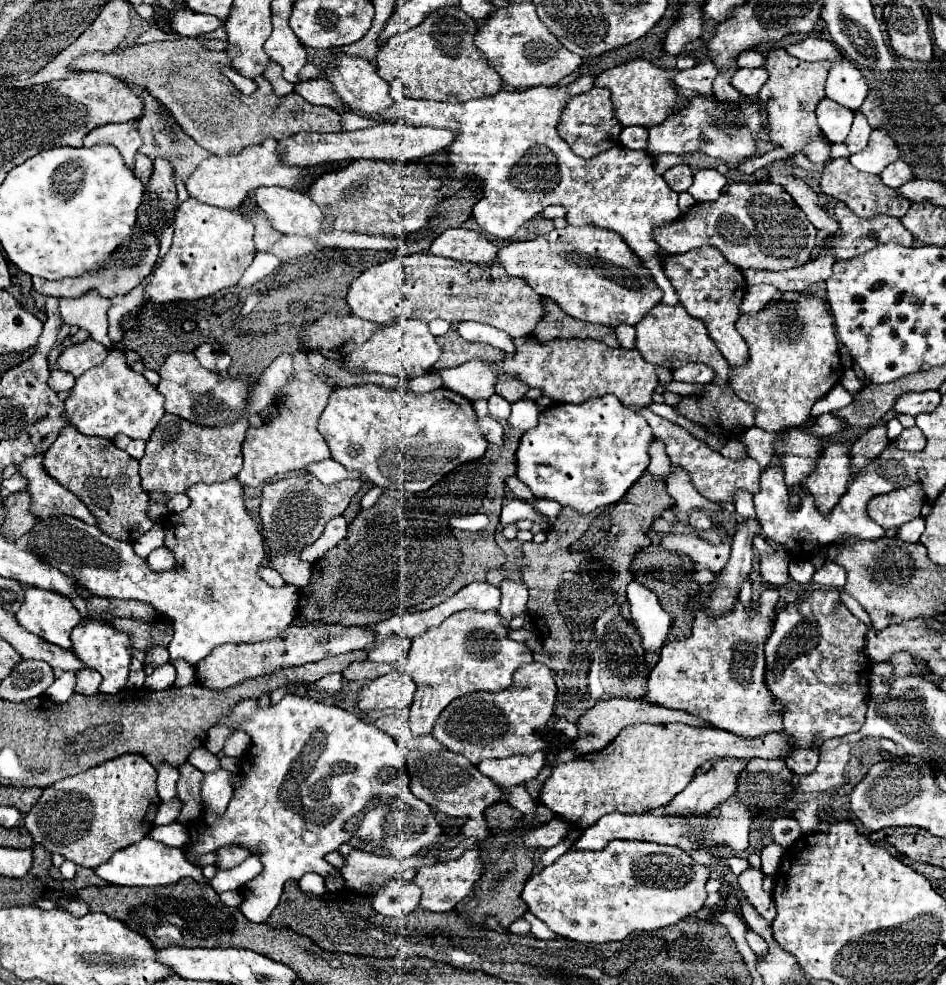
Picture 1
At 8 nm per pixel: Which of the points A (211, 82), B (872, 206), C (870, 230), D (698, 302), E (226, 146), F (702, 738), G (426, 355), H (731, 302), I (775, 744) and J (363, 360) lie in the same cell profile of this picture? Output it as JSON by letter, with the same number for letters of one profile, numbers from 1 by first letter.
{"A":1,"B":2,"C":3,"D":4,"E":1,"F":5,"G":6,"H":4,"I":5,"J":6}

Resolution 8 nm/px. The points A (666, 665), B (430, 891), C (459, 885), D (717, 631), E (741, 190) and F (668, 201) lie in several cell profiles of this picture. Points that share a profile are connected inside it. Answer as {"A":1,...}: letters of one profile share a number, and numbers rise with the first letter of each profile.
{"A":1,"B":2,"C":2,"D":1,"E":3,"F":4}

